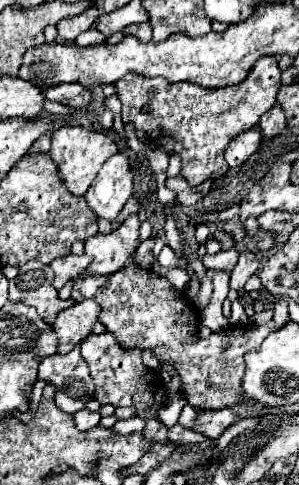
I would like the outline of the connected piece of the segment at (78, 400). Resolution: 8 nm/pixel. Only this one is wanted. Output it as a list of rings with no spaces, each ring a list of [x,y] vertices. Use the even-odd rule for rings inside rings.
[[[74,347],[68,355],[52,355],[42,359],[38,379],[56,385],[56,405],[64,413],[76,413],[94,399],[94,381],[88,373],[88,365],[80,355],[80,347]]]

